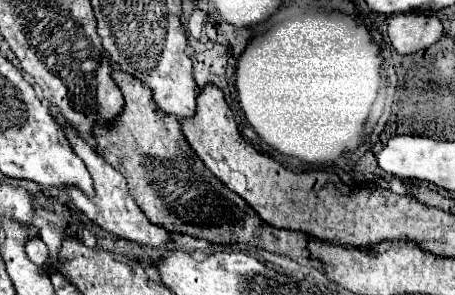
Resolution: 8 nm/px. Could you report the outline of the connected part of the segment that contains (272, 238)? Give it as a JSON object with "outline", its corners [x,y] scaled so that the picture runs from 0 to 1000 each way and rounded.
{"outline":[[[251,227],[246,261],[268,302],[277,356],[273,383],[242,437],[211,431],[211,512],[277,600],[286,661],[338,763],[457,824],[541,824],[607,864],[642,851],[642,790],[659,783],[607,776],[576,749],[527,661],[484,627],[462,593],[435,525],[418,505],[396,437],[396,410],[382,390],[360,390],[343,369],[334,315],[316,281],[268,247],[259,227]]]}

